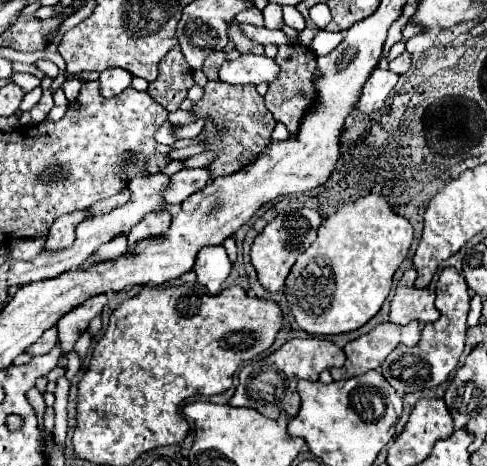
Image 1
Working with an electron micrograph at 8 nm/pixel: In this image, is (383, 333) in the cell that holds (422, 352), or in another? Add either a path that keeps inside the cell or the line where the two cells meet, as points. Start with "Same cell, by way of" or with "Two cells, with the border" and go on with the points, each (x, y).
Two cells, with the border (378, 370), (388, 357), (388, 354), (391, 354), (398, 344), (402, 343), (409, 347), (418, 344), (422, 324)

